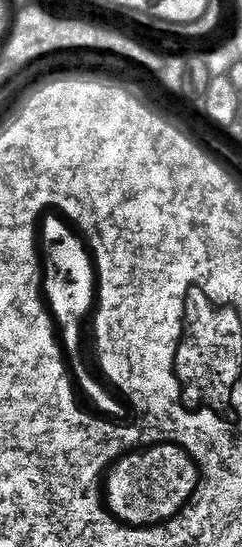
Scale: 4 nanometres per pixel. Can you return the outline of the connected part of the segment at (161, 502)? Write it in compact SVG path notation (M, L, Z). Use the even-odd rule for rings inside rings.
M153 444L119 457L105 472L105 507L120 524L149 528L172 520L191 501L199 485L199 468L177 444Z

